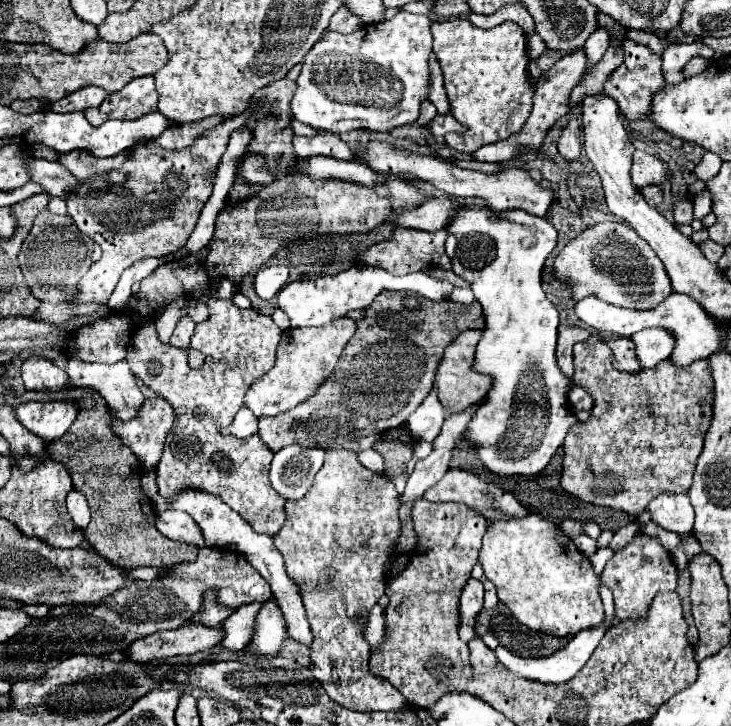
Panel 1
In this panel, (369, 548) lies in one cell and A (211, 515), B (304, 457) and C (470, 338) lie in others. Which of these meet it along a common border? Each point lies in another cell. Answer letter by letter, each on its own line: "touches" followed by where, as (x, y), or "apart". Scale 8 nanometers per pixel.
A: touches (296, 588)
B: touches (311, 482)
C: touches (463, 410)

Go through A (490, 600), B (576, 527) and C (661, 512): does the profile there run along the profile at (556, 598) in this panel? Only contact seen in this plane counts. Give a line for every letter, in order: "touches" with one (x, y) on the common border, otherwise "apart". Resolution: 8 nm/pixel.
A: touches (495, 588)
B: touches (562, 532)
C: apart

